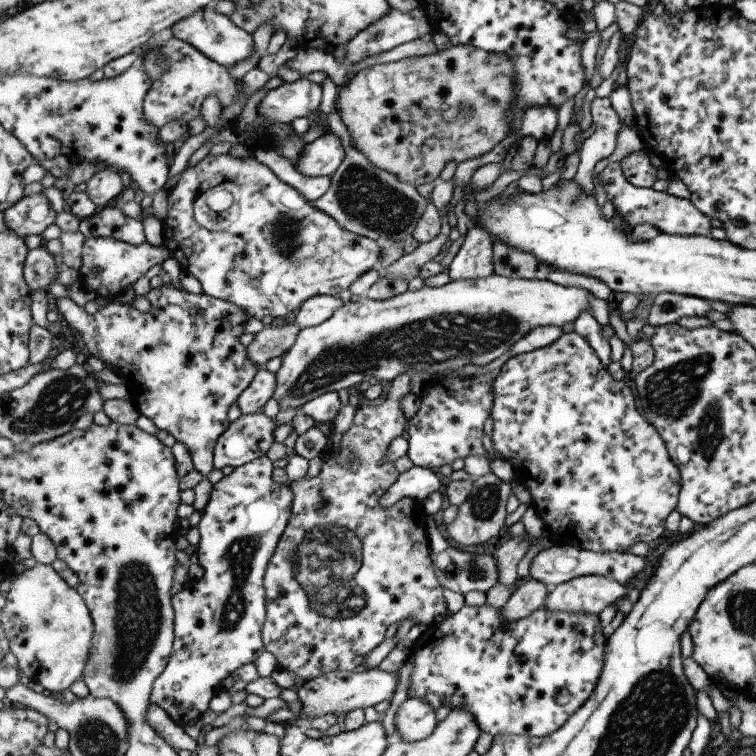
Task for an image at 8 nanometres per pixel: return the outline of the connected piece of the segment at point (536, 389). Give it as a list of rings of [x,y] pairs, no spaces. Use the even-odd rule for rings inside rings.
[[[573,331],[563,334],[551,346],[512,356],[502,365],[496,377],[493,394],[495,394],[495,400],[491,416],[493,424],[491,439],[494,450],[517,468],[519,479],[532,495],[532,506],[535,512],[542,519],[549,534],[556,537],[556,543],[573,544],[585,550],[605,553],[625,552],[633,548],[635,544],[657,540],[657,536],[663,532],[663,522],[667,522],[669,512],[676,508],[679,470],[669,460],[667,449],[663,440],[659,438],[655,426],[651,426],[651,423],[643,418],[643,414],[639,414],[631,388],[625,382],[617,381],[609,374],[607,366],[603,366],[597,351],[589,344],[589,340]]]

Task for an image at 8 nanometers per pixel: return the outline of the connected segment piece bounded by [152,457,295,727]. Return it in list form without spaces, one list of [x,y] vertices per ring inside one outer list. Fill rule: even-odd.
[[[267,457],[234,469],[212,487],[208,502],[201,512],[198,527],[202,537],[194,559],[204,573],[199,580],[189,584],[193,589],[189,600],[183,600],[183,592],[175,596],[175,602],[179,600],[179,604],[175,604],[177,644],[173,660],[169,660],[152,692],[152,703],[164,708],[179,726],[187,726],[196,718],[201,718],[209,710],[209,702],[220,689],[221,682],[235,674],[235,670],[241,666],[255,662],[266,651],[263,632],[268,618],[268,596],[264,580],[269,563],[292,518],[295,499],[290,486],[277,484],[273,480],[273,470],[273,461]]]

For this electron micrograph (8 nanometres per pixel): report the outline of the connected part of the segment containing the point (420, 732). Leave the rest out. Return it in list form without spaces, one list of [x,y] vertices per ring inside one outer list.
[[[407,698],[398,708],[394,718],[401,741],[412,743],[429,738],[439,724],[435,709],[423,698]]]

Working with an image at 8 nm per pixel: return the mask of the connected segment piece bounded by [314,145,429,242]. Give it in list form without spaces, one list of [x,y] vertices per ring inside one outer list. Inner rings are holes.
[[[353,145],[347,148],[345,154],[344,163],[331,177],[331,188],[314,202],[316,207],[359,236],[373,240],[388,238],[395,242],[413,236],[417,224],[429,208],[429,200],[415,185],[405,184],[392,172],[385,172]]]

